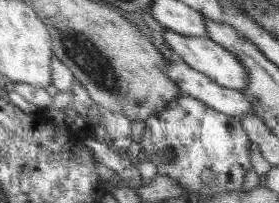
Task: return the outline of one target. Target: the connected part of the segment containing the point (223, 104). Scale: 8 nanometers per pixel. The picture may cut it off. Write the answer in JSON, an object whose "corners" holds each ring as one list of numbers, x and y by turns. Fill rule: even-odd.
{"corners":[[167,60,165,71,185,97,191,96,211,109,236,119,243,114,244,116,255,114,254,107,247,101,243,93,220,86,206,74,191,68,183,60,173,62]]}

